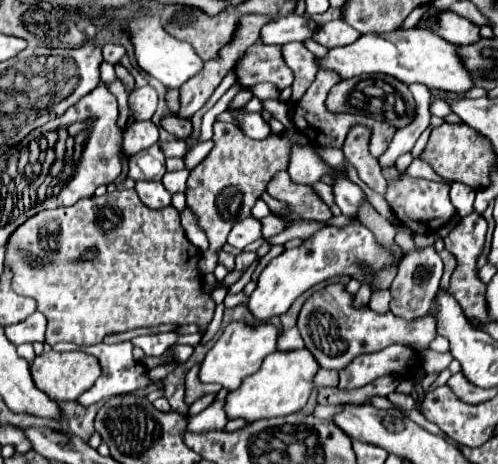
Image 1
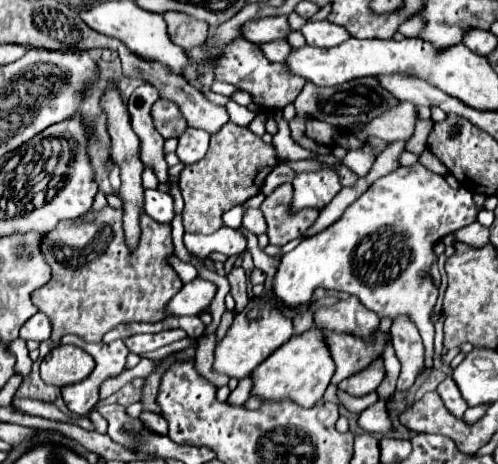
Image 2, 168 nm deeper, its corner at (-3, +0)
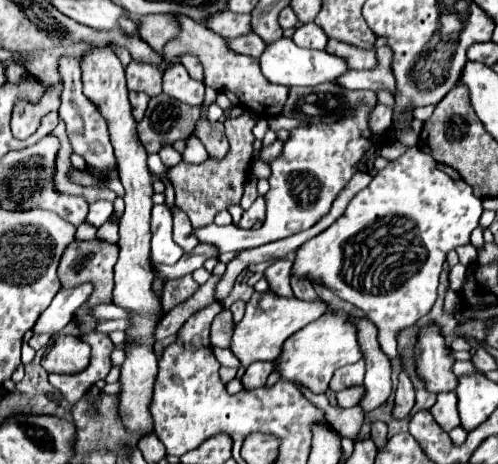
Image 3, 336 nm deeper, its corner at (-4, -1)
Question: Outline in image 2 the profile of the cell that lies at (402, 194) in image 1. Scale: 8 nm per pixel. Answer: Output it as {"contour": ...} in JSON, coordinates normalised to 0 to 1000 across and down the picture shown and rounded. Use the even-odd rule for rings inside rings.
{"contour":[[[841,349],[829,358],[805,358],[801,366],[753,388],[745,405],[717,427],[673,483],[624,513],[612,513],[592,539],[568,547],[548,595],[548,634],[572,651],[572,659],[600,659],[624,647],[624,634],[637,616],[649,616],[717,638],[765,685],[797,685],[801,677],[817,677],[841,703],[841,720],[853,741],[853,789],[869,793],[873,707],[861,694],[861,677],[878,651],[878,621],[869,616],[865,599],[853,599],[853,591],[878,560],[869,530],[898,504],[910,504],[914,496],[954,478],[958,457],[962,453],[954,448],[950,418],[934,405],[906,405],[890,379],[861,371]]]}

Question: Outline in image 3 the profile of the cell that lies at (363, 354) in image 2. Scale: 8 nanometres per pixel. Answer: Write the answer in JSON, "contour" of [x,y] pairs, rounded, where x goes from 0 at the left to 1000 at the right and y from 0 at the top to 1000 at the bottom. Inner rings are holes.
{"contour":[[[727,778],[711,782],[711,787],[683,791],[663,821],[663,843],[679,847],[679,843],[699,838],[699,834],[723,834],[727,817],[731,817],[731,782]]]}

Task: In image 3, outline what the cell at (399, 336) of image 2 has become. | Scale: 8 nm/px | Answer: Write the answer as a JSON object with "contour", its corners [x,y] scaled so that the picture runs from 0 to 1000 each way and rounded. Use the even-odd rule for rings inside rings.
{"contour":[[[803,804],[799,834],[795,834],[795,856],[791,856],[791,903],[815,903],[823,894],[823,881],[831,877],[831,834],[823,825],[819,804]]]}

